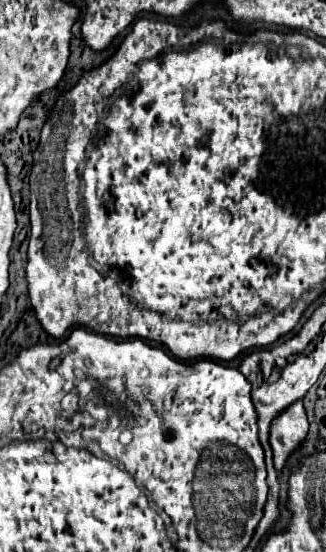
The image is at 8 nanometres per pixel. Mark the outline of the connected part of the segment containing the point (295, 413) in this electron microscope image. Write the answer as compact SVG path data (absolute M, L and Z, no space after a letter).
M303 402L287 408L277 420L273 420L271 428L271 448L275 454L275 468L281 472L285 468L287 458L303 444L309 432L309 422L303 410Z

